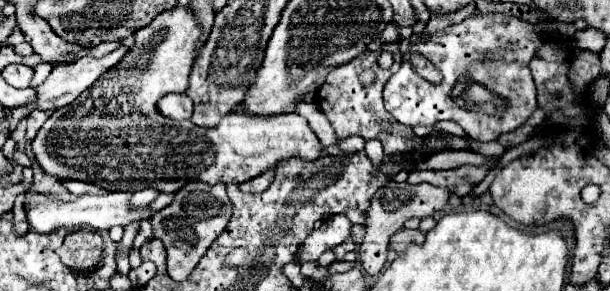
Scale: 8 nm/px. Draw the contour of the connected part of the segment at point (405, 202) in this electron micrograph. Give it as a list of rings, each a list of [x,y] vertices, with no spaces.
[[[390,181],[384,187],[380,187],[380,191],[374,195],[372,199],[372,207],[366,213],[368,223],[366,223],[366,237],[362,241],[362,245],[358,247],[358,257],[360,257],[360,265],[364,271],[370,271],[370,275],[378,275],[386,263],[386,253],[388,253],[388,243],[390,237],[394,233],[400,231],[400,227],[410,219],[410,217],[430,217],[436,211],[442,211],[448,205],[448,195],[452,191],[450,189],[442,189],[442,187],[434,187],[428,183],[420,183],[420,185],[410,185],[410,183],[396,183]]]

